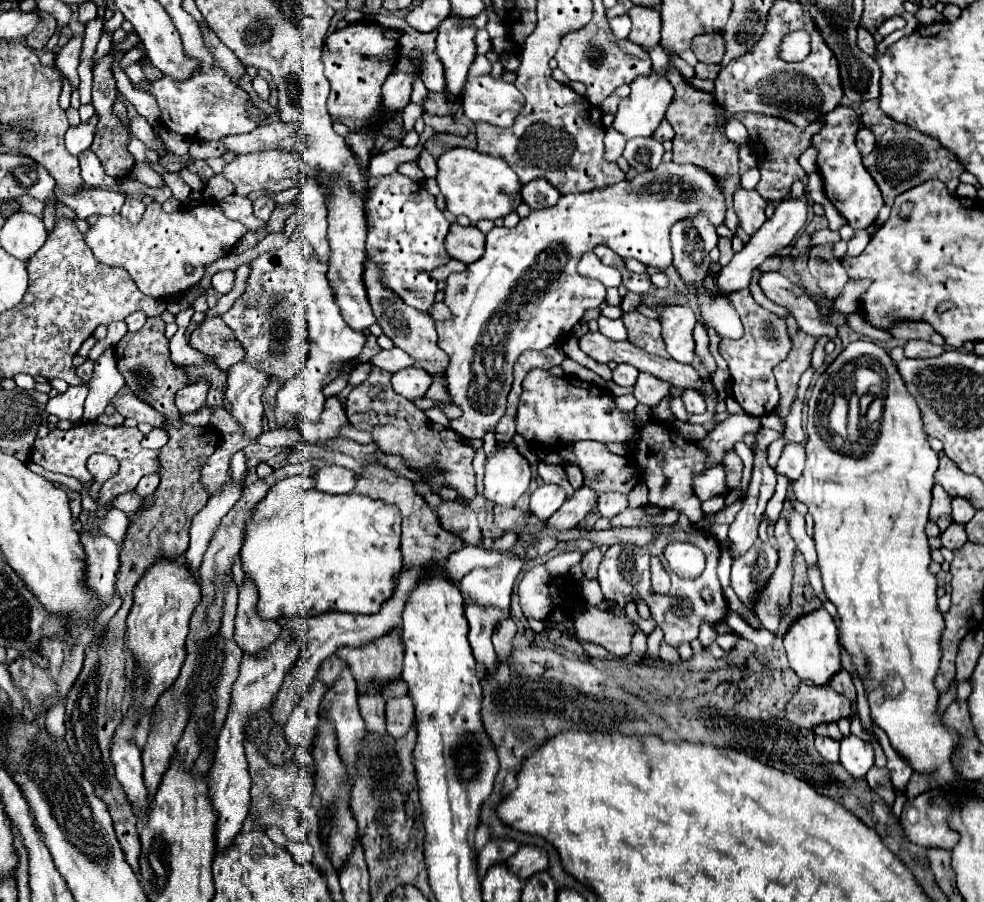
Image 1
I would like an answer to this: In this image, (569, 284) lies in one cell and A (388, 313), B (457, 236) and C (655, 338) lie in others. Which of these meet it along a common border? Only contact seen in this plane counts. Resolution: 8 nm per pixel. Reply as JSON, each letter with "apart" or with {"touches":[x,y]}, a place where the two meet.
{"A":{"touches":[441,348]},"B":{"touches":[483,252]},"C":"apart"}

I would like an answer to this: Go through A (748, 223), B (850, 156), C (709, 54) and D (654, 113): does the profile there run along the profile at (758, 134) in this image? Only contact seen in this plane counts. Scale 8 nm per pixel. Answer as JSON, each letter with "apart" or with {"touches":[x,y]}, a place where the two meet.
{"A":{"touches":[761,196]},"B":{"touches":[816,132]},"C":"apart","D":"apart"}

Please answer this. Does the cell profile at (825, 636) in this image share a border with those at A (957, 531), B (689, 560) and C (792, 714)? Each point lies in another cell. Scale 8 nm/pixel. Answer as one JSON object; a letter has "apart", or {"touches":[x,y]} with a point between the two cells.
{"A":"apart","B":"apart","C":{"touches":[814,683]}}

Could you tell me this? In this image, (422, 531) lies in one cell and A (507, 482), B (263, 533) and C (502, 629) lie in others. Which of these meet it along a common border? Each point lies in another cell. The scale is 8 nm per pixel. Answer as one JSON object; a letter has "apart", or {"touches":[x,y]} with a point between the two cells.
{"A":"apart","B":{"touches":[389,503]},"C":"apart"}

